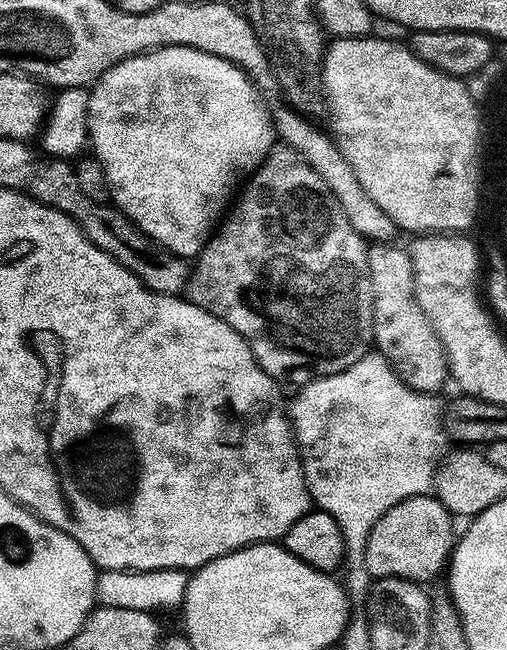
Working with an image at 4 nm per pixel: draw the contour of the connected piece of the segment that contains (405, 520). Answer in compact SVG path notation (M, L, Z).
M435 495L406 498L395 504L374 526L364 546L362 564L368 567L372 578L393 576L403 580L425 582L432 580L445 569L454 547L452 536L454 517L442 506Z

